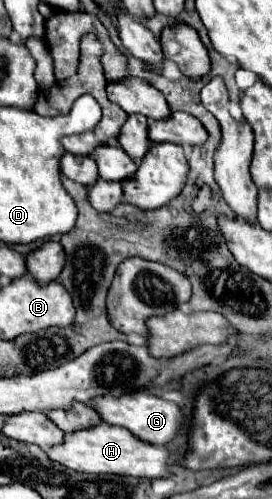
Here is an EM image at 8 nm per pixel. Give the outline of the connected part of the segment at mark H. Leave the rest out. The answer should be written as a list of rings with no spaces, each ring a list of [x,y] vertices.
[[[96,424],[86,430],[78,430],[64,436],[62,444],[56,444],[46,450],[48,458],[70,468],[76,472],[88,472],[88,474],[118,474],[118,476],[132,476],[132,478],[164,478],[168,474],[166,470],[166,448],[156,448],[146,442],[138,442],[128,430],[122,430],[120,426],[106,426]]]

